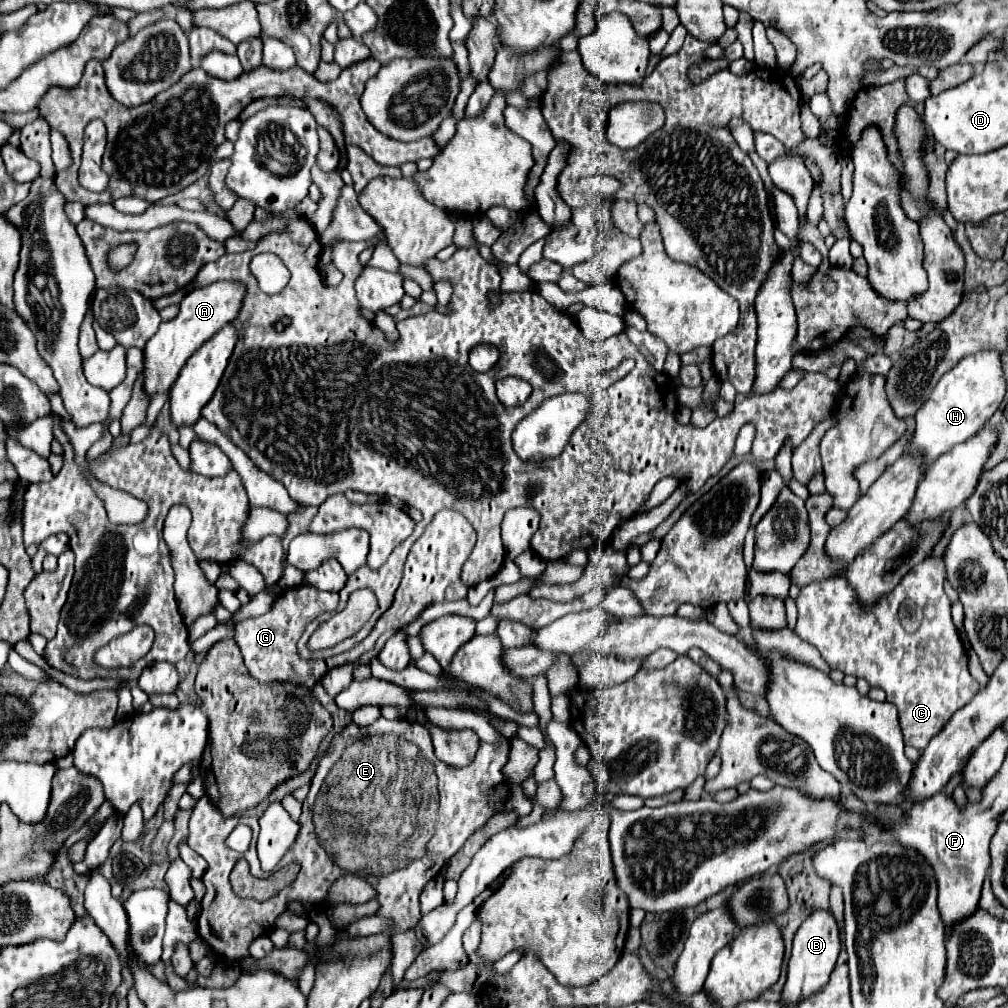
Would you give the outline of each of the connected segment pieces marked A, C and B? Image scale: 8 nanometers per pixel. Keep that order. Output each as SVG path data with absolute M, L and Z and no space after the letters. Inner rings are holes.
M216 281L206 287L194 289L192 293L186 293L184 301L180 303L180 313L176 315L176 319L160 323L158 333L144 347L146 393L150 395L166 393L176 381L184 363L190 359L190 355L202 343L206 343L218 329L222 329L222 325L230 323L238 315L244 295L246 295L246 287L238 281Z
M928 557L926 561L916 565L916 569L912 569L892 593L880 597L874 607L864 609L858 603L858 599L854 597L856 591L850 587L844 575L806 585L796 599L796 635L812 643L830 665L830 669L838 669L844 675L854 675L858 679L866 679L868 685L884 689L888 703L898 709L900 729L906 745L912 745L920 751L936 733L942 731L948 719L974 697L980 687L978 681L968 673L968 657L960 643L958 629L954 627L950 617L950 599L942 587L944 579L944 561L938 557Z
M818 909L814 911L796 931L794 935L794 947L792 947L792 957L788 963L788 981L784 985L782 991L782 1003L790 1005L790 1003L798 1003L810 995L814 995L816 991L820 991L826 981L830 979L830 973L836 965L836 959L840 955L840 929L836 925L836 919L830 911L826 909Z

